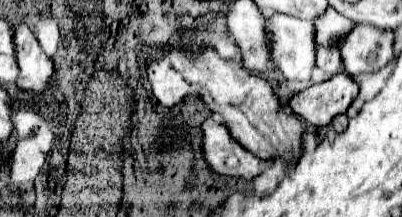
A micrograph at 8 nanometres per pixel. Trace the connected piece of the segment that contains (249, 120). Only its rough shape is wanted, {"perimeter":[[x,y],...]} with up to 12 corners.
{"perimeter":[[214,50],[148,66],[153,95],[200,94],[258,158],[300,156],[304,120]]}

